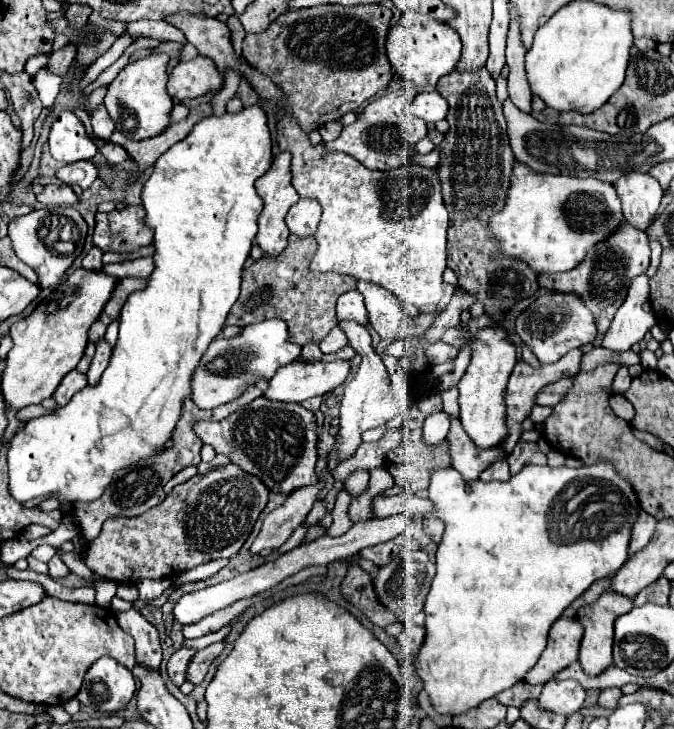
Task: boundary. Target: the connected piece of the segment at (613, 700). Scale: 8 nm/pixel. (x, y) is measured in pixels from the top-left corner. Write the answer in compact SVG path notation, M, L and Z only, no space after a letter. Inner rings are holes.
M602 689L600 691L600 697L598 697L598 707L604 707L604 709L614 709L618 705L618 699L620 699L620 689Z

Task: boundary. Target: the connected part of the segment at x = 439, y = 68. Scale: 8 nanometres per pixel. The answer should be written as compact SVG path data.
M404 13L396 27L388 31L386 53L392 68L402 79L408 79L414 85L432 85L436 87L438 79L446 73L452 73L460 61L460 37L444 21L436 21L428 15Z

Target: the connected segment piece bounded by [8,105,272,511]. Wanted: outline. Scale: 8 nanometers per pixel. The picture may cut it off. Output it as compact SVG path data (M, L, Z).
M258 105L242 109L240 113L224 113L222 117L212 115L212 117L202 119L186 139L172 145L164 155L158 157L158 161L154 165L154 173L150 175L150 179L146 181L146 185L142 189L142 203L144 203L144 209L146 209L144 223L154 231L154 249L156 249L156 253L154 253L154 271L152 271L152 275L146 283L146 289L130 293L124 307L122 307L118 341L116 341L112 359L110 359L110 365L102 373L98 385L86 385L84 389L80 389L80 393L76 393L72 397L72 401L68 405L58 407L54 413L30 419L26 429L12 439L10 451L8 451L8 475L10 475L10 493L14 495L16 501L26 503L26 501L34 501L34 499L40 501L40 499L54 497L54 499L60 501L60 507L64 507L66 511L72 511L78 503L92 503L92 501L100 499L104 489L110 485L116 471L132 467L132 465L136 465L136 461L154 457L156 453L164 451L164 445L170 441L170 437L174 433L174 427L180 421L180 413L184 409L184 399L192 397L192 373L196 373L196 369L200 367L200 361L202 361L208 345L212 343L212 339L216 339L222 333L228 311L232 309L232 305L236 303L236 297L240 295L240 281L242 281L244 263L250 255L252 239L256 237L260 209L264 209L264 205L260 201L260 195L254 189L254 181L262 173L266 173L266 169L270 167L270 161L272 161L272 137L270 137L270 131L268 131L266 113Z

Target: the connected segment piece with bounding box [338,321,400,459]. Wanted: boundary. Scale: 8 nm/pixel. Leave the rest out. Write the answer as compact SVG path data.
M342 321L338 325L348 333L350 347L354 347L362 355L362 365L360 365L358 373L354 375L354 379L344 387L344 397L340 401L340 433L338 433L342 439L340 457L348 459L356 451L356 447L362 443L360 435L366 429L384 425L392 417L396 417L400 413L400 403L390 393L390 377L386 373L382 359L374 353L372 345L370 345L370 333L366 331L366 327L358 325L356 321Z

